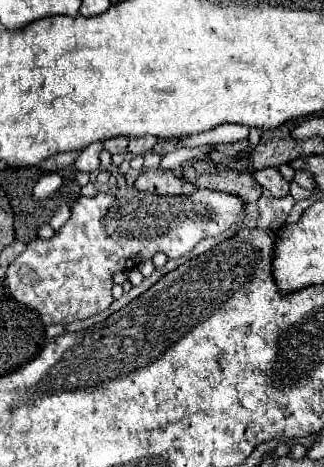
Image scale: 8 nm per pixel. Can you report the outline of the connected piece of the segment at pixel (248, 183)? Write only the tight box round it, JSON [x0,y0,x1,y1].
[183,168,263,204]

